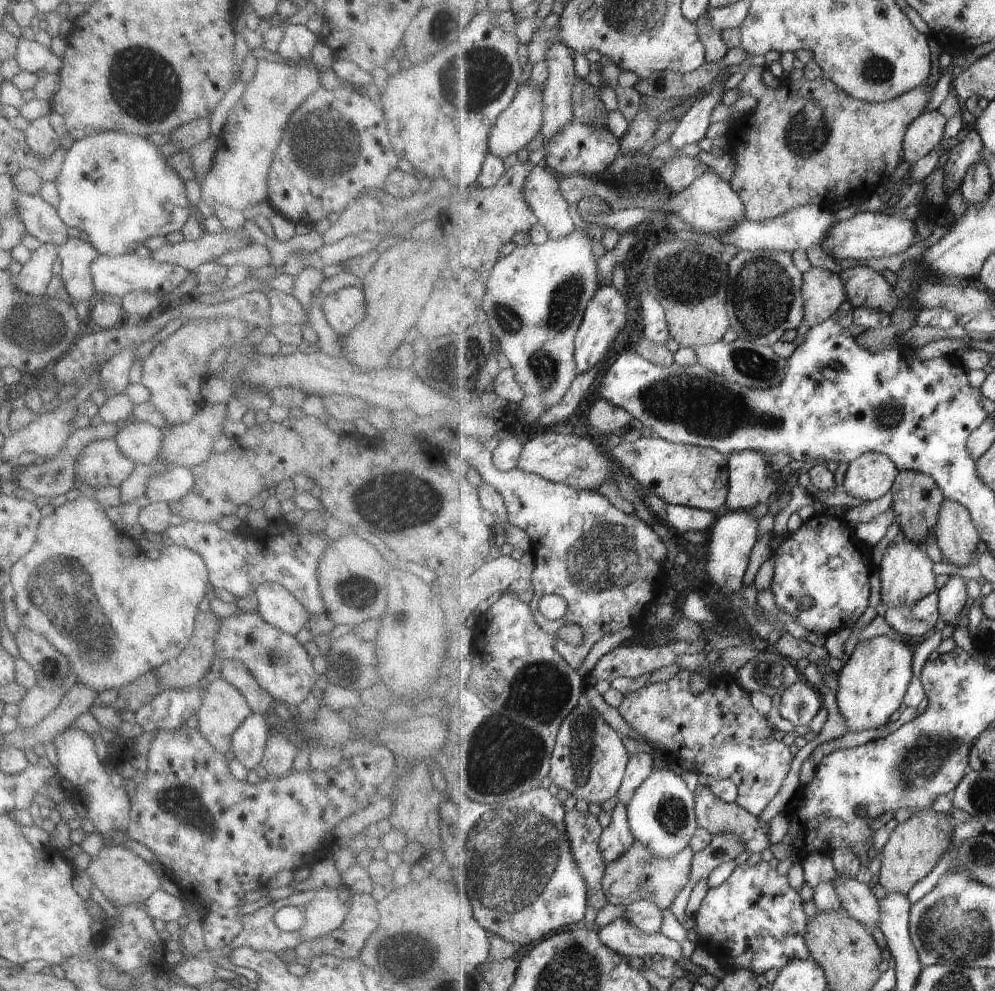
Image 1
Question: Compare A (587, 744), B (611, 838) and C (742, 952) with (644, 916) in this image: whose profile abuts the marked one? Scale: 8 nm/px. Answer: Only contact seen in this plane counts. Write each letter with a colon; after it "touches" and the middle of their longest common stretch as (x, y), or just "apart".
A: apart
B: apart
C: apart

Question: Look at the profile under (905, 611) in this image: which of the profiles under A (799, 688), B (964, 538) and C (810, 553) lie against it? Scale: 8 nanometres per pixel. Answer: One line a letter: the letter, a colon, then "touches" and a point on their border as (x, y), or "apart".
A: apart
B: apart
C: apart

